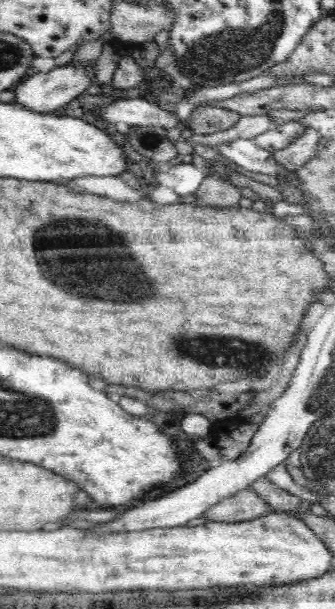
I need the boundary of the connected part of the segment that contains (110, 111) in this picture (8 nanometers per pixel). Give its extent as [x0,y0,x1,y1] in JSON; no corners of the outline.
[98,97,180,133]

